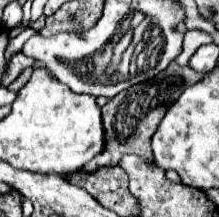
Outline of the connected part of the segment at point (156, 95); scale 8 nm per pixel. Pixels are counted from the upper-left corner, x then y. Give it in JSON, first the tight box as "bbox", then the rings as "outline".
{"bbox":[81,63,203,171],"outline":[[[171,63],[157,77],[137,83],[131,89],[121,91],[119,95],[109,99],[109,103],[101,107],[103,125],[107,129],[107,153],[101,153],[99,157],[95,157],[95,161],[91,161],[91,165],[85,165],[81,171],[91,171],[91,169],[97,169],[99,165],[117,165],[123,153],[135,153],[139,157],[151,159],[149,139],[151,139],[151,133],[155,133],[155,125],[159,125],[159,121],[163,119],[171,103],[179,97],[179,93],[183,93],[187,85],[193,85],[201,77],[203,73],[197,73],[191,67],[179,67],[177,63]]]}

